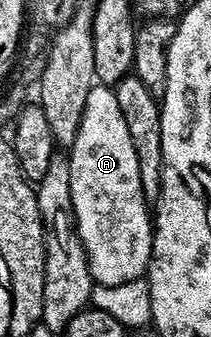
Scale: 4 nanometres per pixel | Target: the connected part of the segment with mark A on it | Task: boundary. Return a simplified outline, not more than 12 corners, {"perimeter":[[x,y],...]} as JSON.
{"perimeter":[[113,86],[68,149],[95,284],[143,278],[154,240]]}

